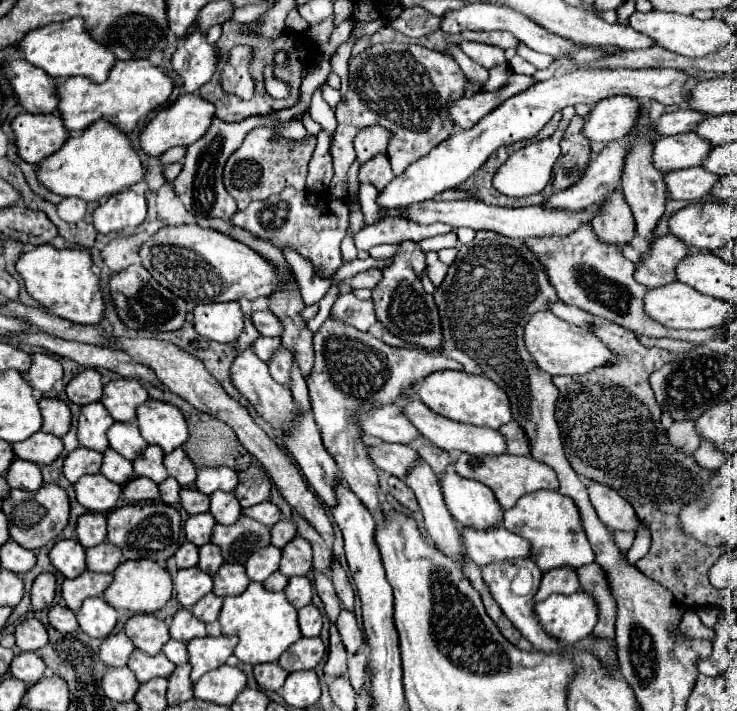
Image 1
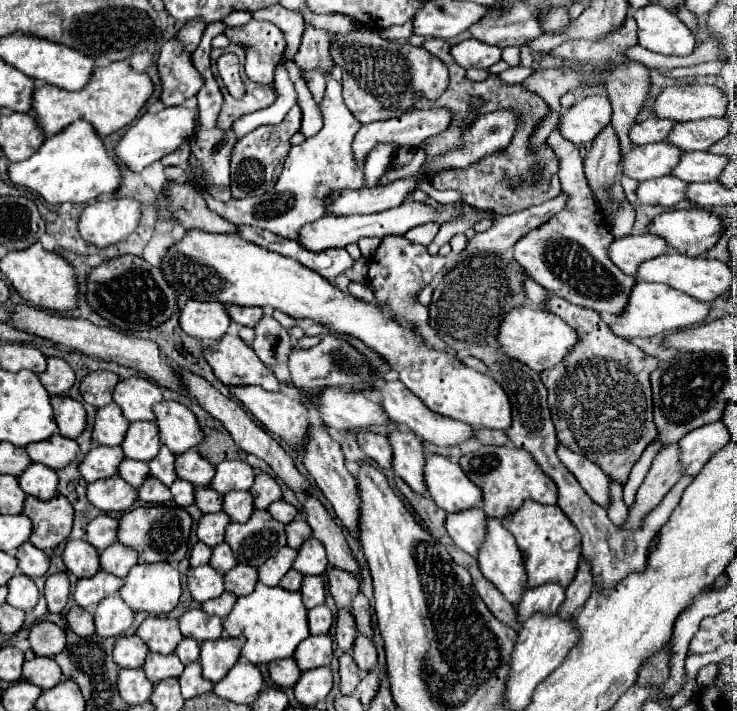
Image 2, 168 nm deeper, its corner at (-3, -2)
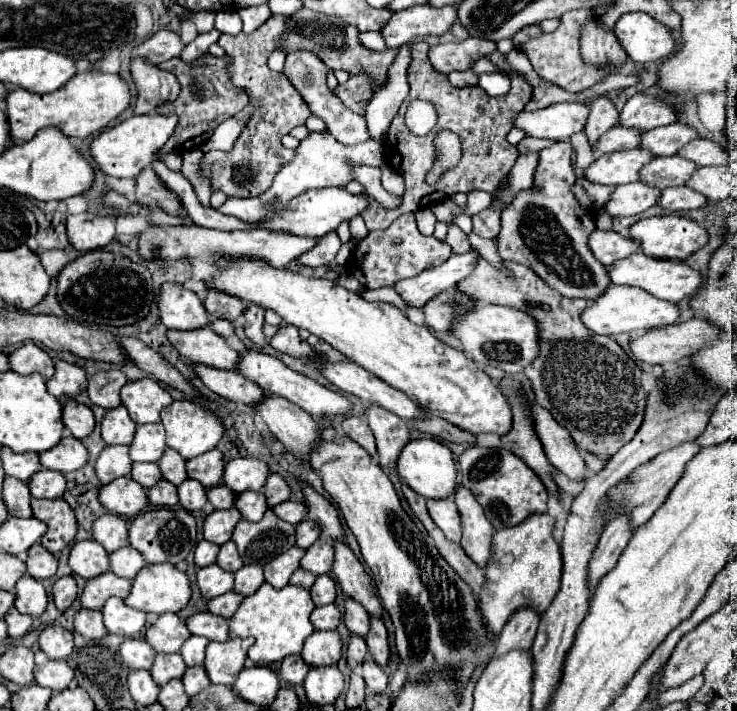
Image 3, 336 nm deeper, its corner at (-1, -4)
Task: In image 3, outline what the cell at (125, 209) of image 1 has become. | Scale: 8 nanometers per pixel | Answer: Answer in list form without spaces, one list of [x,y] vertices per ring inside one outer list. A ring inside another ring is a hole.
[[[91,212],[75,214],[67,218],[67,236],[75,250],[101,250],[115,240],[115,222],[115,216],[97,216]]]

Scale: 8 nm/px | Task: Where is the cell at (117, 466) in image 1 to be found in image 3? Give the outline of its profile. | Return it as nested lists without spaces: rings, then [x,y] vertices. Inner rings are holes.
[[[133,462],[133,470],[131,470],[131,478],[135,482],[139,482],[145,488],[151,488],[153,484],[157,484],[157,480],[161,480],[161,472],[157,464],[141,464],[141,462]]]

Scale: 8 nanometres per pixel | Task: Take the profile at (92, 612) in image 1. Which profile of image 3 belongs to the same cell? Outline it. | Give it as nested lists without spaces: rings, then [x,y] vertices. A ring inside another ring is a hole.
[[[113,596],[103,606],[103,622],[109,634],[133,636],[145,626],[145,612],[129,608],[121,598]]]

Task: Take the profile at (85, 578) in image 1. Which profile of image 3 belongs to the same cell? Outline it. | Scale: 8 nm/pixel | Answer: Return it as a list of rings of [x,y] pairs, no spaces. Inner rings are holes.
[[[105,572],[101,576],[95,576],[93,580],[87,580],[85,590],[81,594],[81,606],[89,610],[101,610],[107,598],[119,596],[125,598],[131,590],[131,580],[119,578],[113,572]]]

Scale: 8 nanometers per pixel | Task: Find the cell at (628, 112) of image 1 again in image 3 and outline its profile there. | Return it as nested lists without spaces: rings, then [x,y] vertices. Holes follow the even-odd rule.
[[[563,102],[537,112],[519,112],[513,126],[525,130],[527,136],[569,140],[573,134],[585,130],[589,118],[587,102]]]

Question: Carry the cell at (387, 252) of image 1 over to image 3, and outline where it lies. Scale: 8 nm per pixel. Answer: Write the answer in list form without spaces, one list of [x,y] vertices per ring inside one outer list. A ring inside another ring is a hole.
[[[353,218],[353,222],[349,222],[349,226],[351,226],[351,236],[355,242],[361,242],[365,238],[365,234],[369,234],[363,218]]]

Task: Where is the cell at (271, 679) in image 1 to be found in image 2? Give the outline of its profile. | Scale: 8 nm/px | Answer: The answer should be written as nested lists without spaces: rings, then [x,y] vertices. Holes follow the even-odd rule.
[[[287,658],[287,660],[275,660],[275,664],[269,664],[269,676],[273,678],[273,682],[281,688],[291,688],[299,676],[301,676],[301,670],[299,666],[295,664],[293,658]]]

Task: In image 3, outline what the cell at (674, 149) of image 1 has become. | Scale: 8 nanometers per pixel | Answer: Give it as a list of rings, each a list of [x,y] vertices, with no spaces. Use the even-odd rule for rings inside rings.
[[[643,148],[603,154],[585,170],[585,178],[595,184],[613,184],[613,186],[639,182],[641,168],[647,166],[653,158],[655,156]]]

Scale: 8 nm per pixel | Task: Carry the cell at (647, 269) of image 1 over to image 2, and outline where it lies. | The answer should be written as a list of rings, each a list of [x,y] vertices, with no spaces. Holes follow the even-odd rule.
[[[629,234],[623,238],[615,238],[609,246],[609,258],[629,276],[637,272],[637,266],[641,262],[657,258],[665,252],[665,240],[659,240],[653,234]]]

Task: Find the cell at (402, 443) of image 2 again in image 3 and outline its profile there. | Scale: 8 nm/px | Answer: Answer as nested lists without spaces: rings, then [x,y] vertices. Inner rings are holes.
[[[369,406],[365,416],[377,440],[379,464],[395,470],[401,448],[405,448],[411,438],[407,422],[403,418],[395,418],[395,414],[389,414],[387,410],[381,410],[379,406]]]

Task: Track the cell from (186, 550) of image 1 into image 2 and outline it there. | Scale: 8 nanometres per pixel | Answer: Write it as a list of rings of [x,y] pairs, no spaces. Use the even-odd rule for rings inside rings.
[[[197,542],[197,544],[193,546],[193,550],[191,550],[191,568],[201,566],[201,564],[207,564],[209,558],[211,558],[211,552],[213,552],[213,550],[211,550],[207,544]]]

